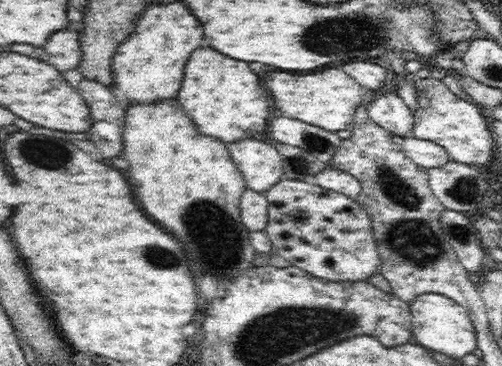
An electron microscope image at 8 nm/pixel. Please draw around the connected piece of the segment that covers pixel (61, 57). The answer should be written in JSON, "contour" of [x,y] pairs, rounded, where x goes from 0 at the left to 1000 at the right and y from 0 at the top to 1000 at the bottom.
{"contour":[[[116,85],[108,90],[88,139],[96,145],[96,172],[116,183],[116,194],[151,189],[163,161],[163,131],[157,115],[157,93],[151,85]]]}

